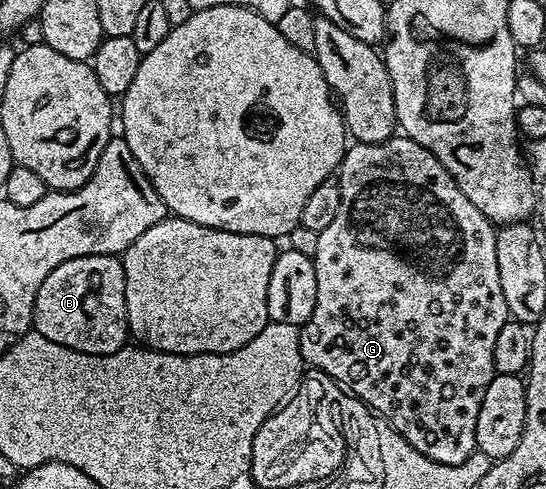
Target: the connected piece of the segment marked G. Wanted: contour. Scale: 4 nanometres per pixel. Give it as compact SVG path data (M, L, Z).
M395 134L389 140L384 141L383 144L351 143L342 156L342 163L336 173L336 179L340 186L340 210L336 210L336 219L328 225L328 230L318 234L316 254L312 258L316 270L316 306L312 310L312 318L308 318L308 322L301 325L300 328L302 359L309 367L311 364L312 367L327 372L331 376L329 378L331 381L341 384L350 395L365 402L373 412L378 413L382 419L388 421L413 448L420 450L420 454L424 454L441 464L464 462L476 450L474 446L476 442L476 414L480 414L480 402L484 402L484 390L488 390L488 382L492 382L492 378L496 375L494 359L492 358L492 350L496 350L496 337L500 335L500 326L504 326L507 320L511 319L508 306L504 302L504 290L500 290L500 270L496 266L496 238L498 234L495 225L490 223L487 216L480 214L480 210L476 210L476 206L472 206L472 202L468 202L468 198L464 198L464 190L460 190L460 186L456 186L452 174L448 174L448 170L444 170L444 166L439 160L424 146L420 146L415 140L409 140L405 134Z

